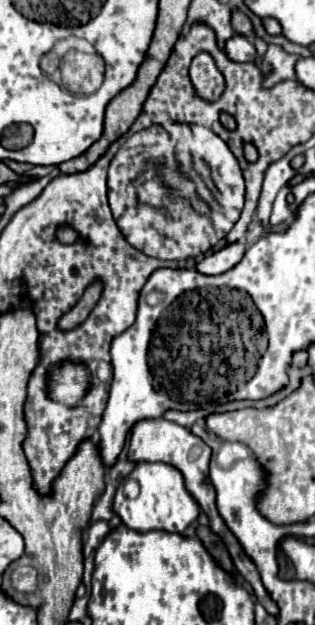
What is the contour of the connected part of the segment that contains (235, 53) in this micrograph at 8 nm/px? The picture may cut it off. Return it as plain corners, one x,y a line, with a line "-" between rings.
233,35
225,45
225,53
231,61
237,61
237,63
247,63
257,59
253,43
243,35

